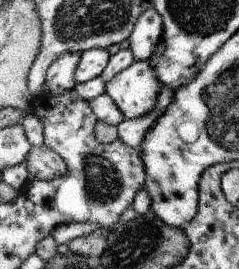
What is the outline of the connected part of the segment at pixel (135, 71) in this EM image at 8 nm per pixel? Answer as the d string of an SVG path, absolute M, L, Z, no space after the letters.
M136 61L105 83L105 92L120 109L124 120L144 117L157 107L161 81L149 61Z

